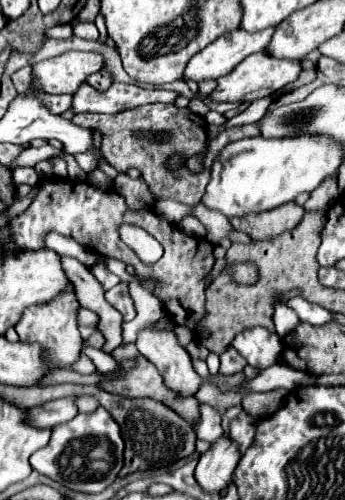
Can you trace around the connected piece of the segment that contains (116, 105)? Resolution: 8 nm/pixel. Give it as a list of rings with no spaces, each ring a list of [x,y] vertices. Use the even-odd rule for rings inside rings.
[[[88,83],[80,85],[74,93],[72,109],[74,113],[120,113],[126,109],[134,109],[148,103],[174,103],[178,93],[164,89],[144,89],[140,85],[128,83],[112,83],[108,91],[98,91]]]

